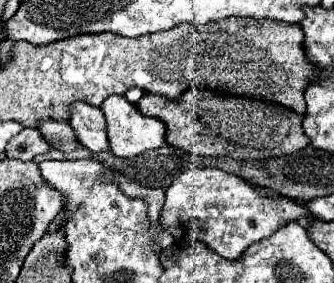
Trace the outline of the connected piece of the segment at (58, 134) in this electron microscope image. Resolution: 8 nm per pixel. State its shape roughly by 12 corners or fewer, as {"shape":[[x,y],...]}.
{"shape":[[42,120],[36,128],[52,148],[78,146],[68,122]]}

